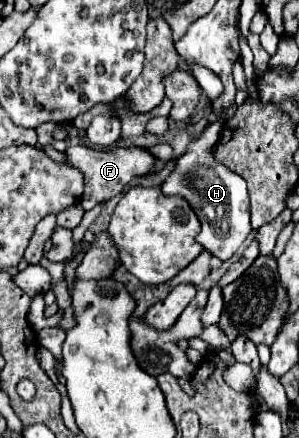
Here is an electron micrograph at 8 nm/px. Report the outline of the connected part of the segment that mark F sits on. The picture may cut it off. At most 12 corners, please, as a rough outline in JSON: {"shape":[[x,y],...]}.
{"shape":[[71,146],[85,210],[111,200],[155,164],[145,148]]}

